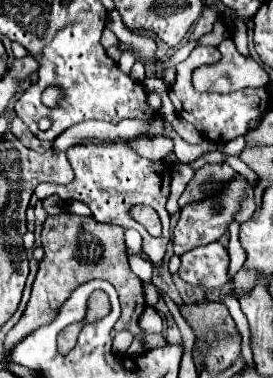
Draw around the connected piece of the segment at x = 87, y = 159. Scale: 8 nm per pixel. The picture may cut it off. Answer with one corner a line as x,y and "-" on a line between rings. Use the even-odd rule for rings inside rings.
114,140
114,142
110,142
108,148
104,148
100,144
92,144
92,142
78,142
68,148
68,160
76,174
74,182
66,184
66,186
40,184
36,188
36,196
40,200
44,200
44,198
56,194
64,202
68,202
68,200
86,202
92,208
94,218
98,222
118,224
122,228
136,228
142,234
142,252
148,256
148,260
154,266
160,266
164,252
166,252
166,244
170,240
170,216
166,214
164,206
170,196
172,166
164,160
152,162
148,158
142,158
132,148
128,148
124,144
124,140
-
136,204
148,204
158,212
158,216
162,220
162,236
160,238
152,238
142,224
138,224
136,220
132,220
132,216
128,216
130,208
134,208

